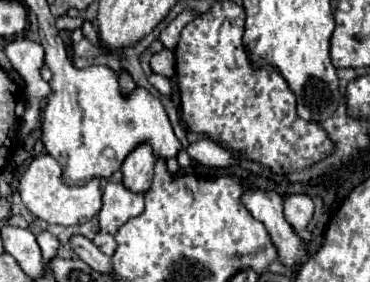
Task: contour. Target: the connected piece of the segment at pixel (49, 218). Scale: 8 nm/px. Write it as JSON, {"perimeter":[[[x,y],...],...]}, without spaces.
{"perimeter":[[[40,155],[30,161],[18,185],[24,205],[42,221],[56,225],[80,225],[90,221],[102,209],[100,179],[92,179],[82,187],[70,187],[62,181],[62,165],[52,155]]]}

